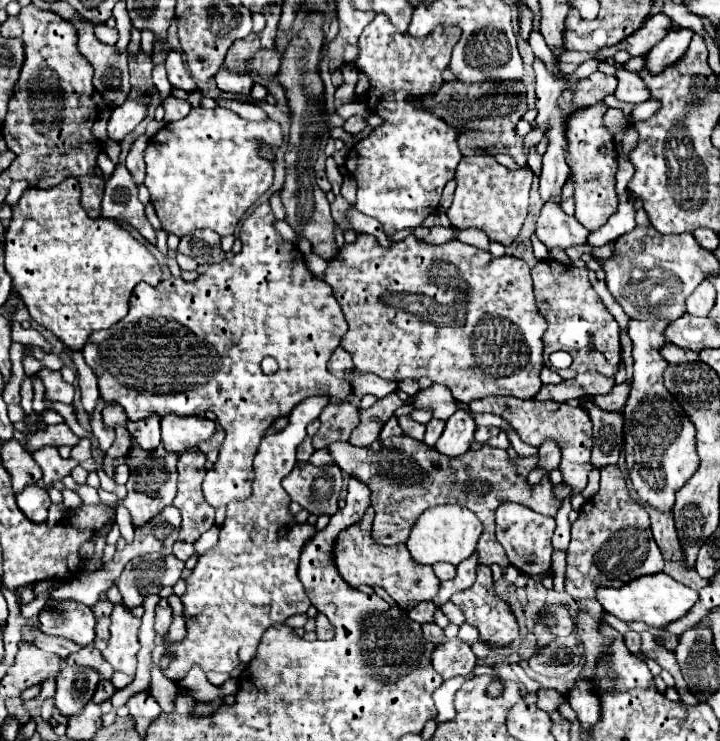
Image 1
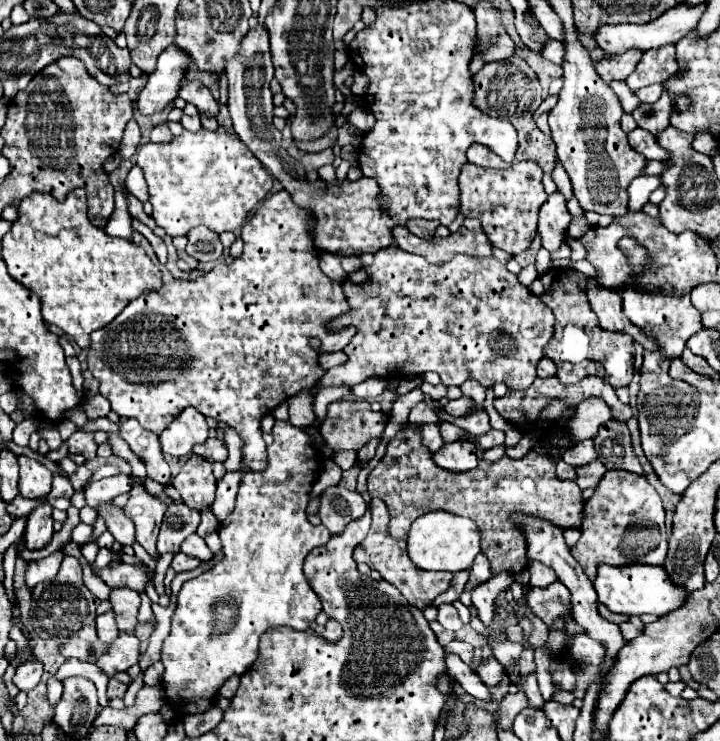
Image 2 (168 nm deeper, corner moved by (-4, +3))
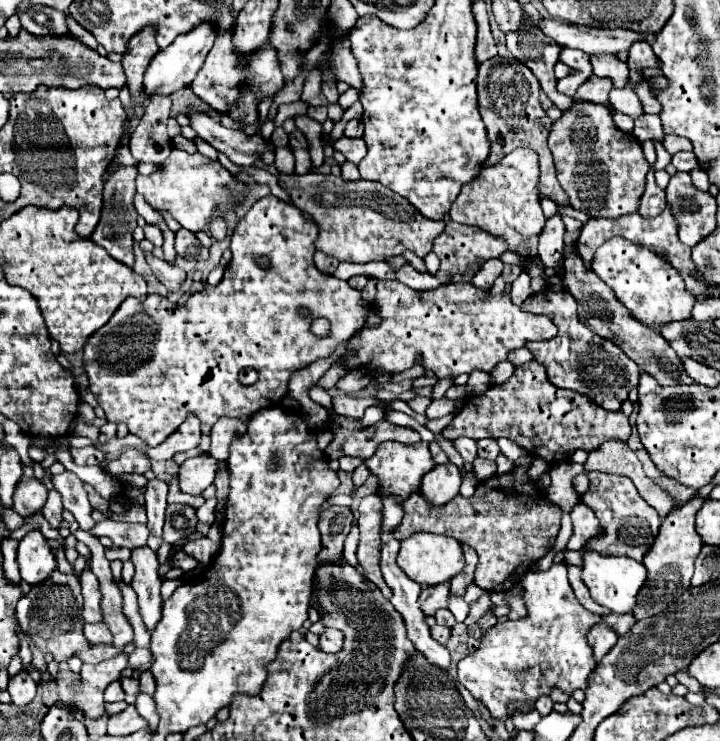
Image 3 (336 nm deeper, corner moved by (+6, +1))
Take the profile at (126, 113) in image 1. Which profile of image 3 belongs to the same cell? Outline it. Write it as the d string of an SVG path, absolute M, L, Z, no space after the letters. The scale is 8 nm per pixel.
M202 21L198 23L192 31L180 35L178 39L174 39L174 43L162 51L156 53L156 57L152 59L148 71L146 71L146 93L148 95L172 95L174 91L182 89L182 87L188 87L192 83L192 79L196 77L198 69L202 69L204 65L204 59L206 55L210 53L212 45L214 45L214 39L216 39L216 31L218 31L218 25L212 23L212 21Z

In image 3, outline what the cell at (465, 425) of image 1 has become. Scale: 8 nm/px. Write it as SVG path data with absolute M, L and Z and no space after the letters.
M452 463L436 465L434 471L426 473L420 493L430 505L438 507L458 495L460 483L462 483L462 479L460 479L460 471L456 465L452 465Z

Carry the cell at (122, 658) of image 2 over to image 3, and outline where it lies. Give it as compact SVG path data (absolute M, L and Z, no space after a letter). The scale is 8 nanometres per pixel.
M122 653L114 659L102 661L98 665L82 665L80 669L80 689L76 689L74 701L70 705L72 711L78 711L90 719L100 719L106 715L104 689L120 679L122 669L128 665L128 657Z

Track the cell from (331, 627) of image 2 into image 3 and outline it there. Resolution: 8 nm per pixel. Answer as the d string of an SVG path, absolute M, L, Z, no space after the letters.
M326 629L320 635L320 649L324 653L338 653L342 649L342 645L344 645L344 635L338 629Z

